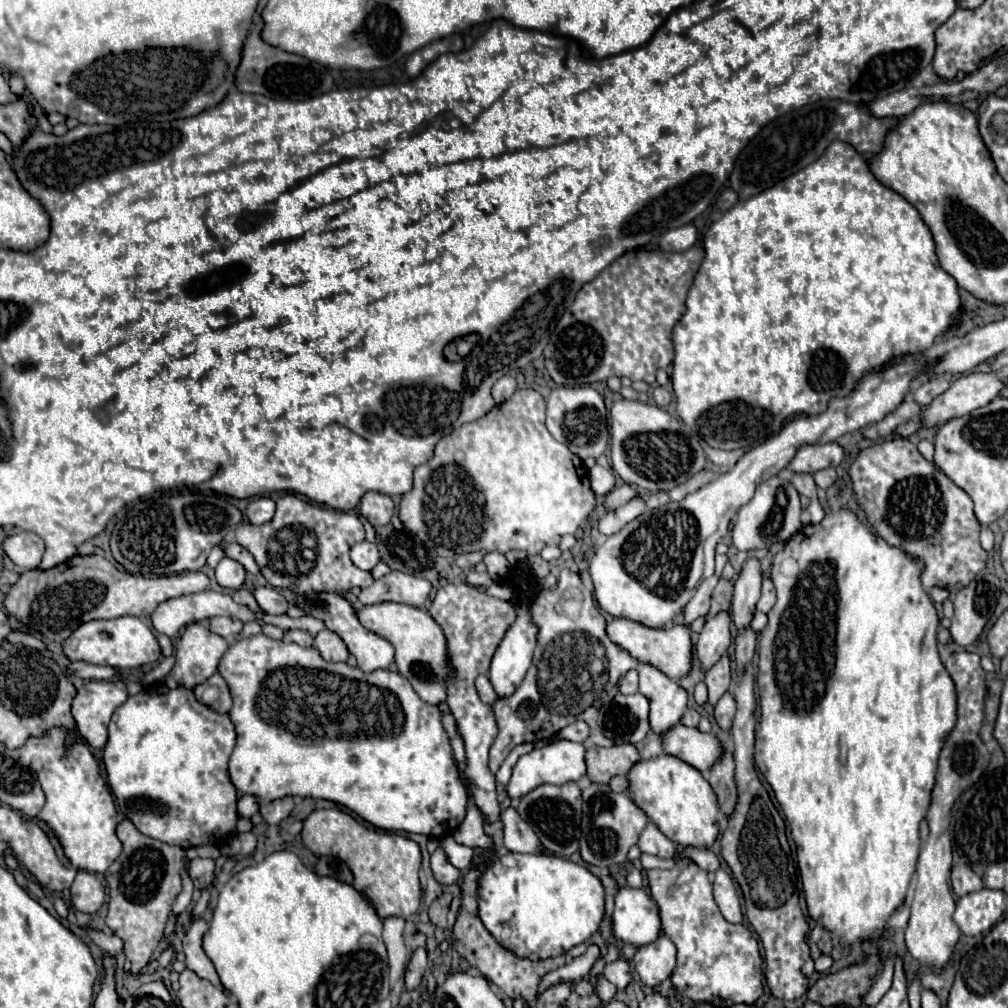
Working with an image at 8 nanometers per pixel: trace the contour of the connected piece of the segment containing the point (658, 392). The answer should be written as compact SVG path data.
M656 385L656 387L652 389L652 399L656 401L656 405L658 405L658 407L662 407L662 409L664 409L664 407L672 401L672 395L670 395L664 387Z

